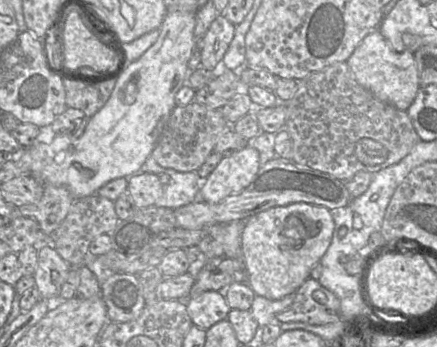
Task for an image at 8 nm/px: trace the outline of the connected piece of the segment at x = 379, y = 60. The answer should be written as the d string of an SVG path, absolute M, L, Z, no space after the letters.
M379 29L370 32L355 48L346 64L356 82L378 100L406 111L420 88L414 54L394 51Z

